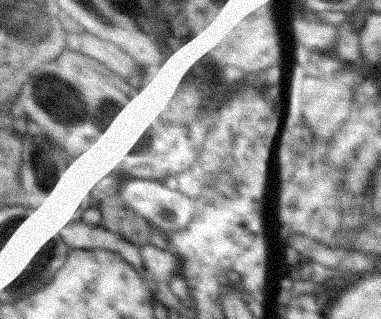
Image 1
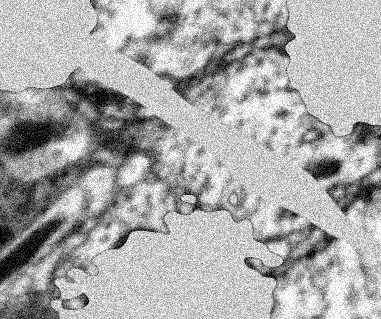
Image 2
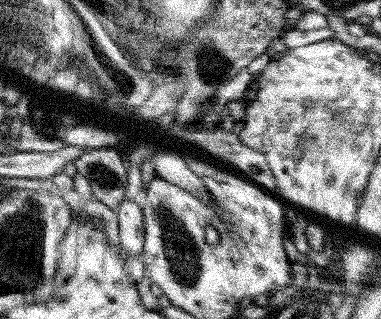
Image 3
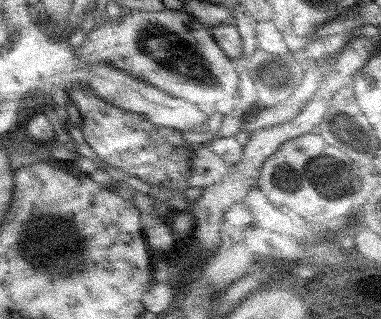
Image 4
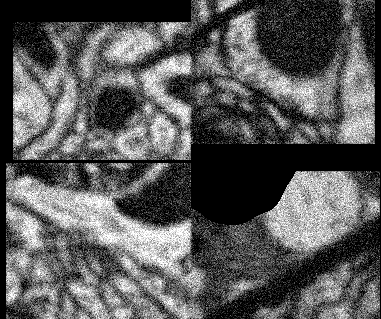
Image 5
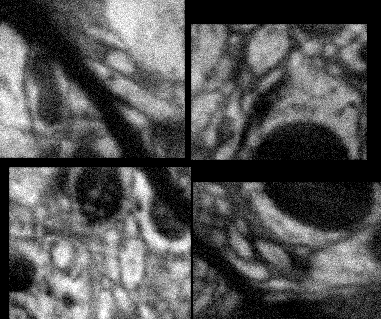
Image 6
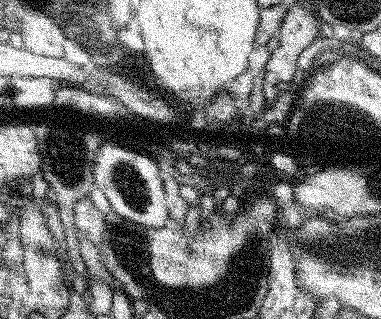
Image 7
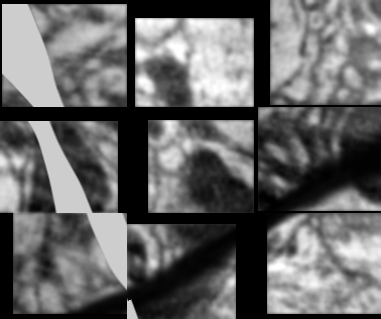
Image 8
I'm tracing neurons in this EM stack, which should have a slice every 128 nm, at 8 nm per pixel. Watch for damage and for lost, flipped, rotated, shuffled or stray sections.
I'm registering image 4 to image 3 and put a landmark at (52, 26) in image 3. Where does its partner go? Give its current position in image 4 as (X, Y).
(375, 233)

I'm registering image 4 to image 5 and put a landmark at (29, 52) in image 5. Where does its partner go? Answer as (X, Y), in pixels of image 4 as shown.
(351, 123)

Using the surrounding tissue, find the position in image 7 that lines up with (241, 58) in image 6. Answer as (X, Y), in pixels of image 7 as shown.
(270, 32)

